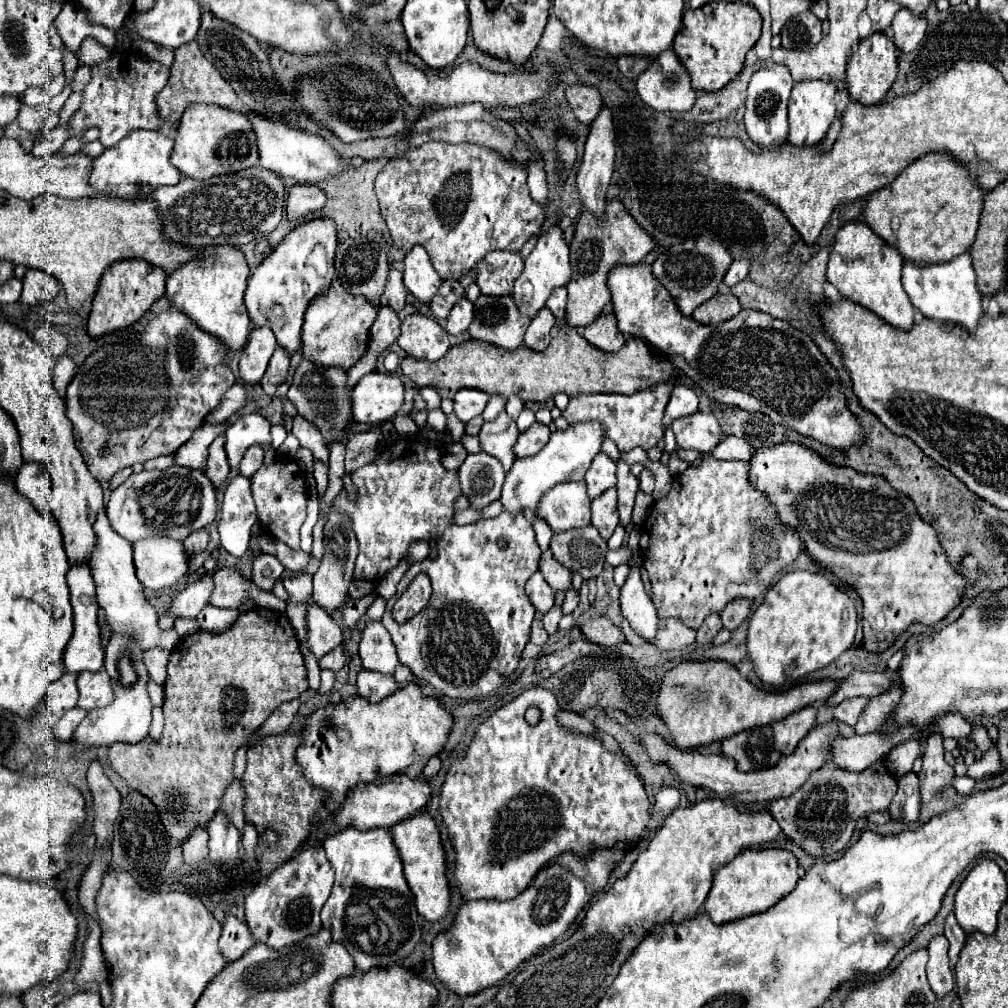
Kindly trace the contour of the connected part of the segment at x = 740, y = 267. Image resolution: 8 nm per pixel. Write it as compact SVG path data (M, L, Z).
M748 258L734 260L726 278L724 278L724 286L732 286L732 284L738 284L740 280L744 280L748 276L748 270L750 270L750 260Z

